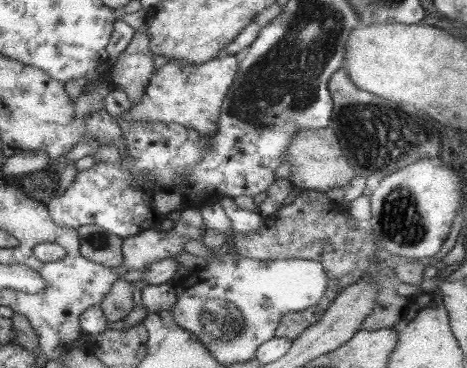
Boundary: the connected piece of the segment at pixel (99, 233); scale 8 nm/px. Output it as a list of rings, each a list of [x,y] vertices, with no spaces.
[[[96,225],[76,229],[81,240],[81,254],[86,259],[110,268],[122,266],[125,260],[124,239]]]

